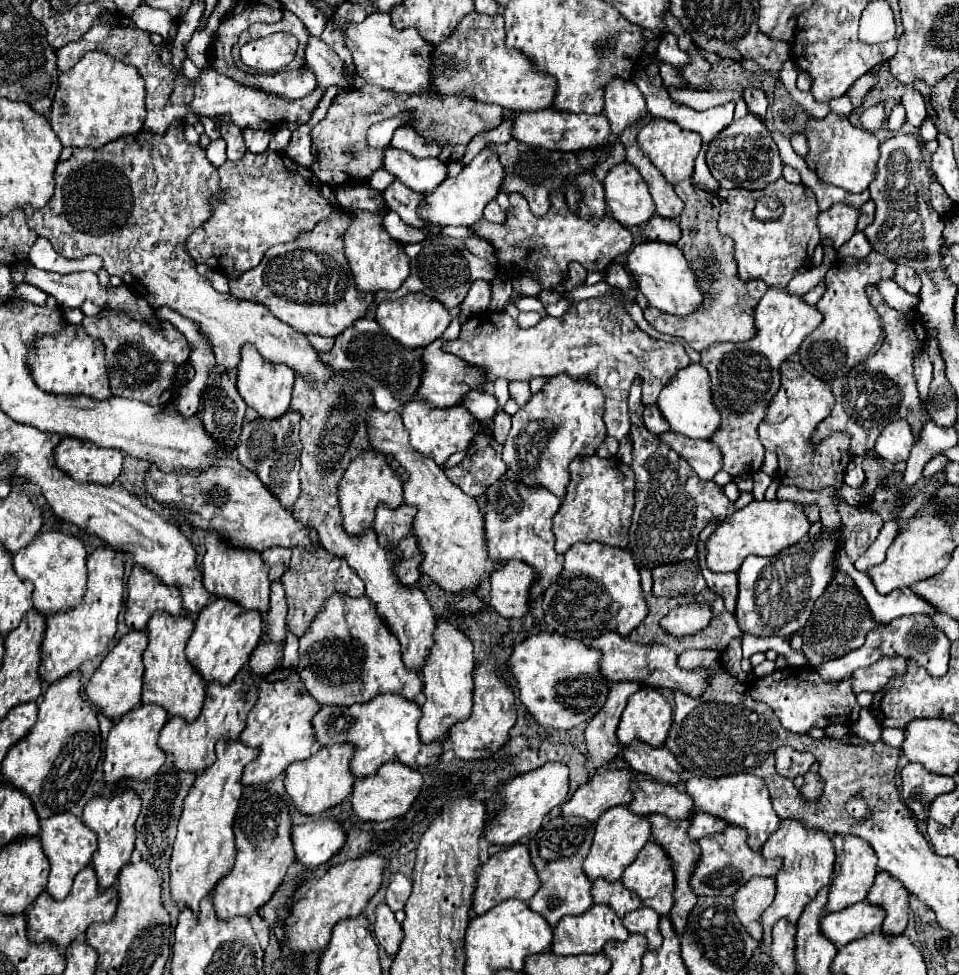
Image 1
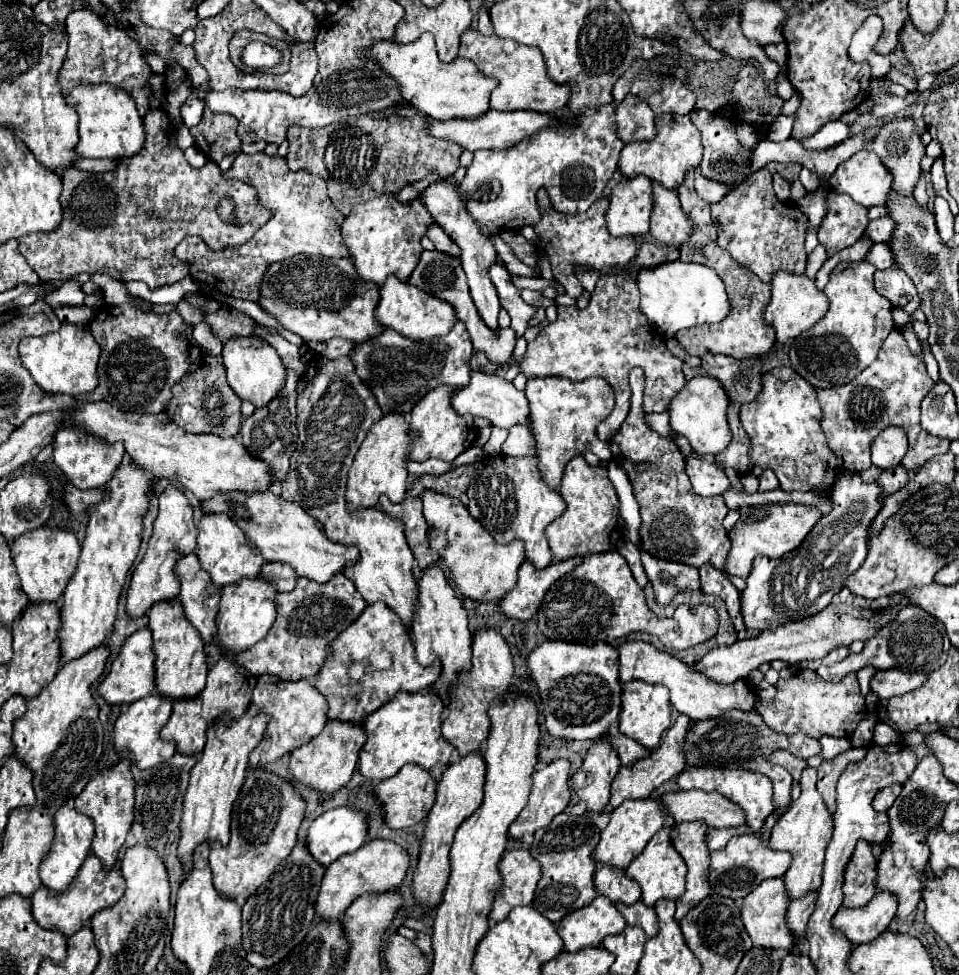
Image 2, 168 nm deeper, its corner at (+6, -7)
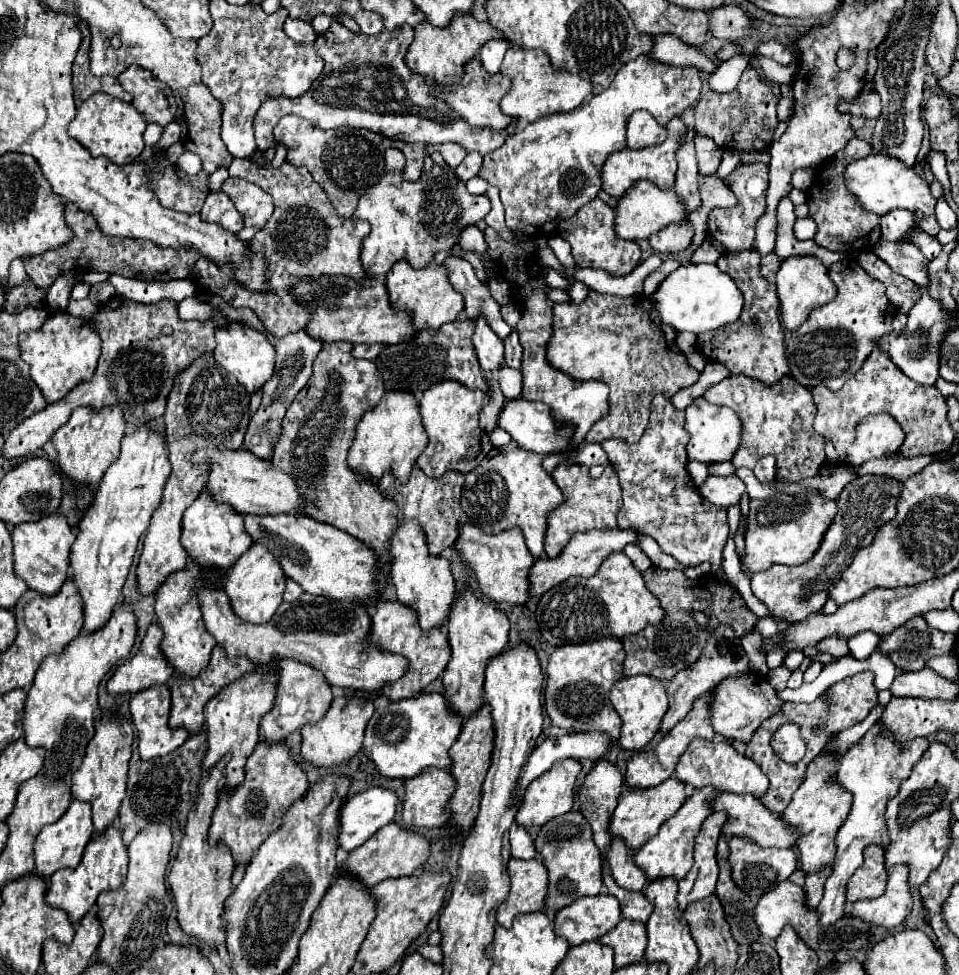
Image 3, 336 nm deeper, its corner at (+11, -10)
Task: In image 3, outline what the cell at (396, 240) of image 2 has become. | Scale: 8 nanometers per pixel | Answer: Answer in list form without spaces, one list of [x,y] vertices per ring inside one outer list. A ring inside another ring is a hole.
[[[396,148],[384,152],[384,176],[370,188],[358,202],[356,218],[370,222],[370,234],[362,242],[362,264],[368,276],[384,276],[394,262],[410,260],[414,268],[430,264],[436,252],[448,250],[458,244],[458,232],[466,224],[476,224],[490,212],[486,196],[472,196],[466,184],[456,176],[452,168],[434,164],[432,170],[424,170],[416,182],[402,178],[404,156]]]

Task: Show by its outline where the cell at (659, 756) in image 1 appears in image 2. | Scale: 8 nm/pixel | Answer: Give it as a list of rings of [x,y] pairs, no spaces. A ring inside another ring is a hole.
[[[545,641],[527,657],[529,683],[539,693],[549,735],[587,741],[607,735],[619,753],[621,765],[631,765],[641,757],[649,757],[651,751],[643,749],[637,741],[623,737],[617,729],[617,717],[621,711],[621,683],[617,679],[617,667],[617,651],[607,643],[575,645]]]

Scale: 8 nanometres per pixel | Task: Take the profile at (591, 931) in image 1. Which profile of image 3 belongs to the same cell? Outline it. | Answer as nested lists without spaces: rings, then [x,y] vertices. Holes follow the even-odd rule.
[[[610,894],[584,896],[556,914],[556,934],[572,946],[598,940],[620,922],[620,904]]]

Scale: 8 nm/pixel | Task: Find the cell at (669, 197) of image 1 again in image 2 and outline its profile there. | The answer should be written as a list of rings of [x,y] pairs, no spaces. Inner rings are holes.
[[[657,181],[653,183],[653,213],[651,213],[651,235],[659,245],[679,247],[689,239],[691,221],[685,217],[675,191],[663,189]]]

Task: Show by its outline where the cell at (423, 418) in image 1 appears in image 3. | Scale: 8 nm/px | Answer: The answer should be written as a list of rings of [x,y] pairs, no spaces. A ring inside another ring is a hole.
[[[456,380],[438,382],[424,392],[420,400],[420,412],[422,412],[422,422],[430,442],[418,458],[418,466],[424,470],[426,476],[438,478],[448,470],[458,470],[466,474],[472,468],[476,468],[482,462],[482,458],[488,456],[488,452],[494,446],[490,444],[488,434],[478,426],[480,410],[488,402],[490,402],[490,396],[486,392],[464,388]]]

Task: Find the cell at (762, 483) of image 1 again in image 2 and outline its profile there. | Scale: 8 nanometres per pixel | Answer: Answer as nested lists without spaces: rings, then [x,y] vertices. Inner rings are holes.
[[[765,469],[763,475],[761,475],[761,485],[759,485],[759,493],[765,493],[765,491],[773,491],[773,489],[779,489],[779,481],[775,477],[775,473],[771,469]]]

